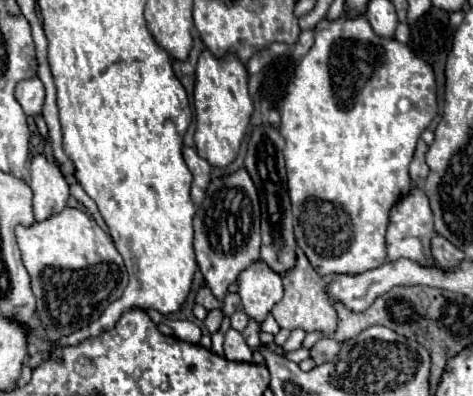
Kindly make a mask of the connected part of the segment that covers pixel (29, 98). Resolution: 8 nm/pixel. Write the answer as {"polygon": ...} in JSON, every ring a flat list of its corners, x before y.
{"polygon":[[28,78,18,82,16,100,20,102,26,116,40,114,44,104,44,84,40,82,40,78]]}

